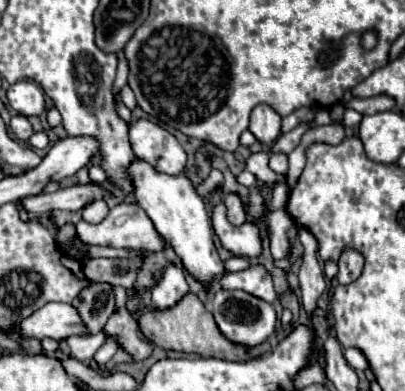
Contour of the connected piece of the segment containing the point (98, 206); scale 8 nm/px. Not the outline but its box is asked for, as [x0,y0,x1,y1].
[84,199,108,223]

